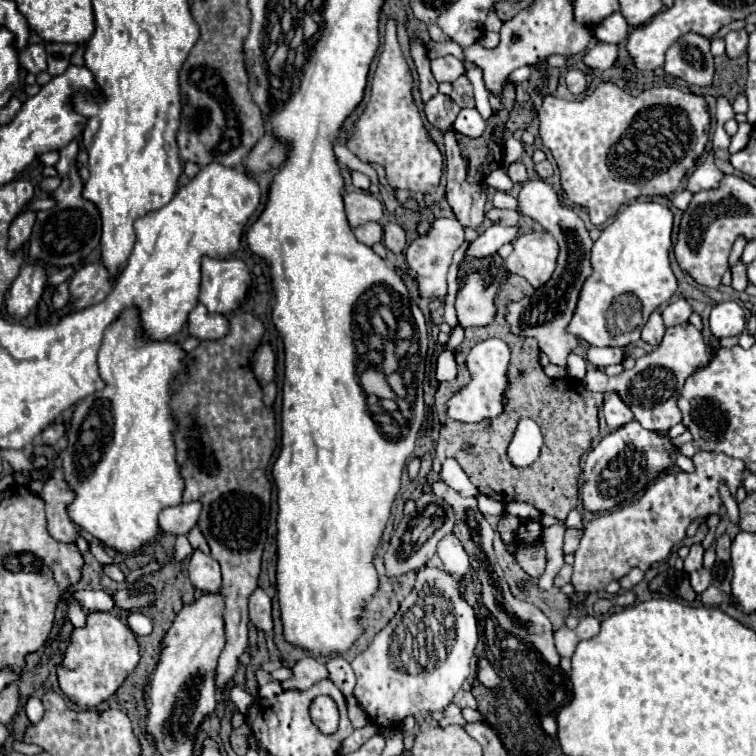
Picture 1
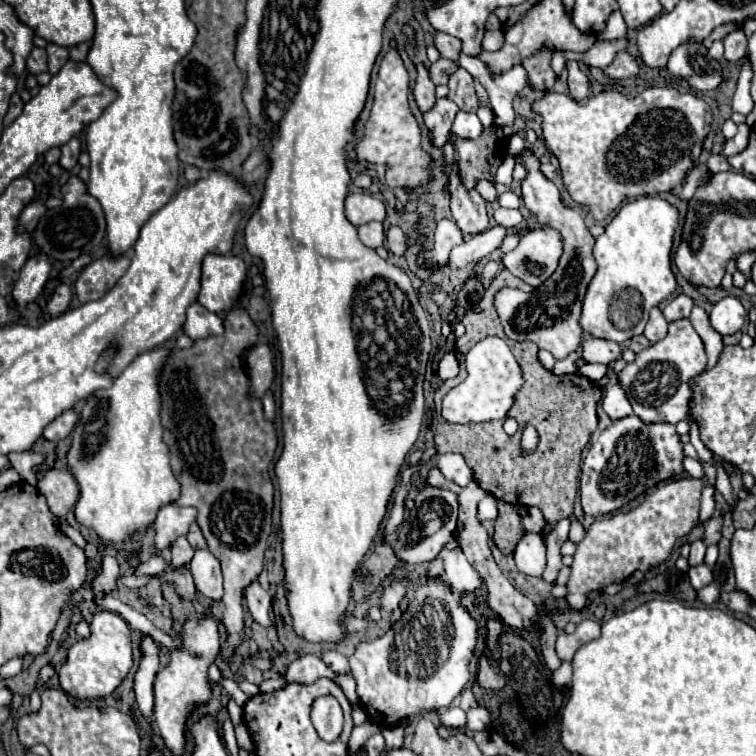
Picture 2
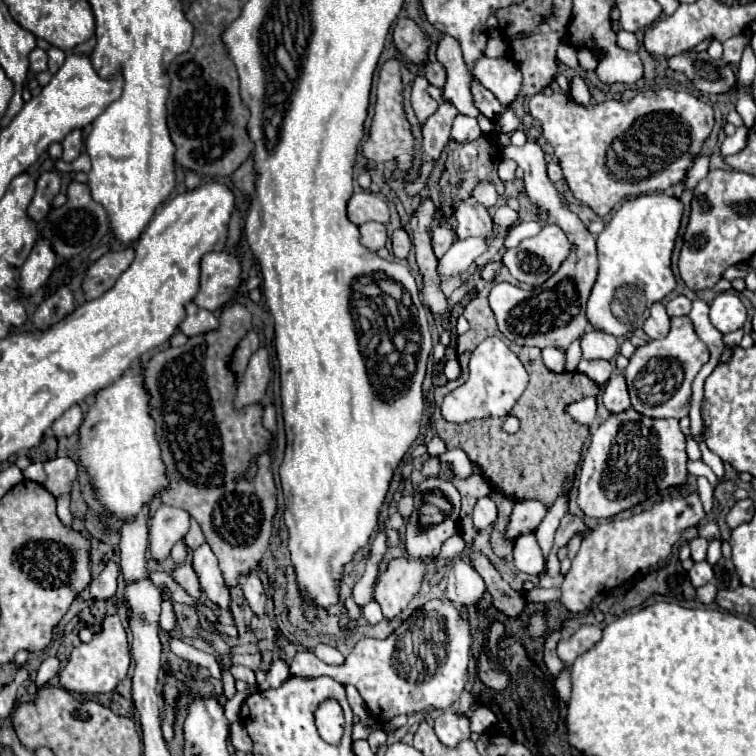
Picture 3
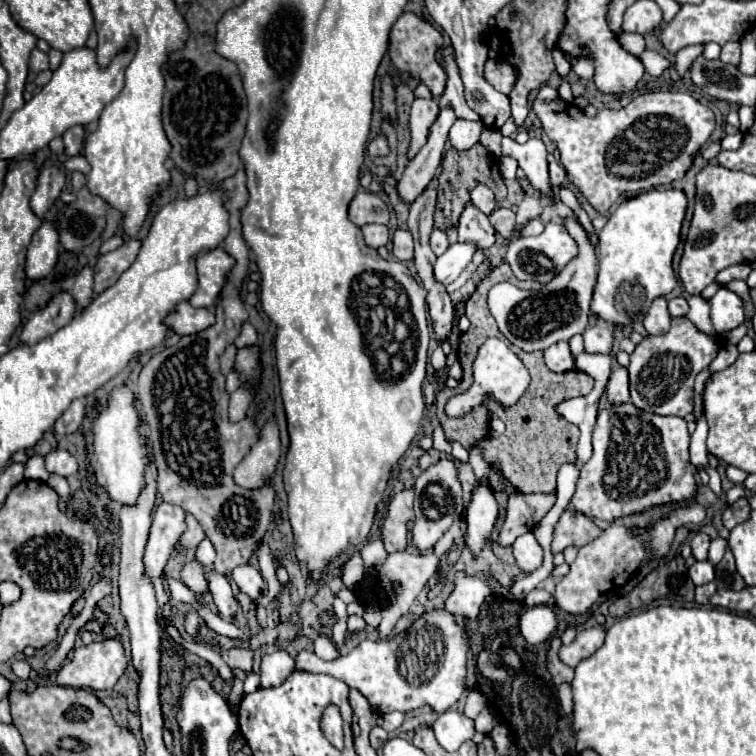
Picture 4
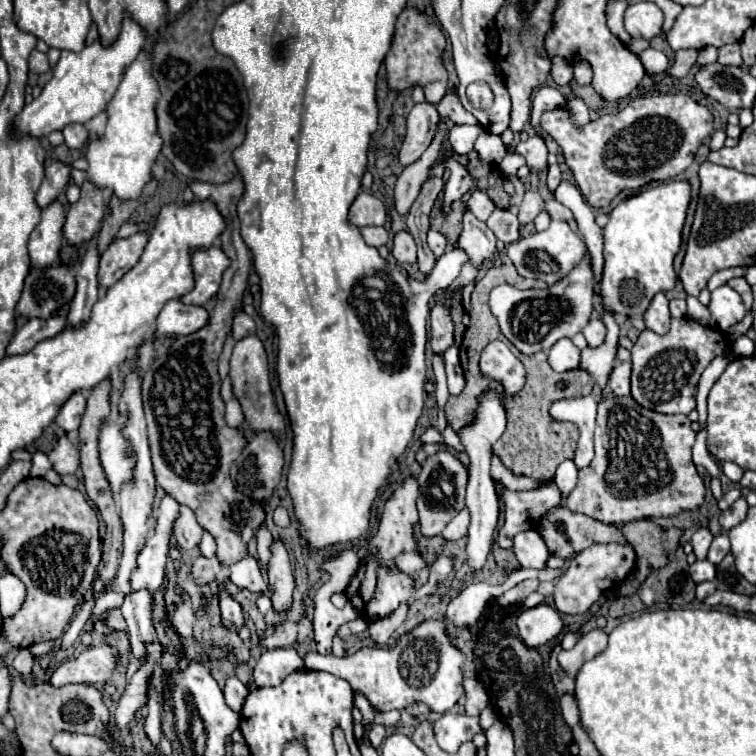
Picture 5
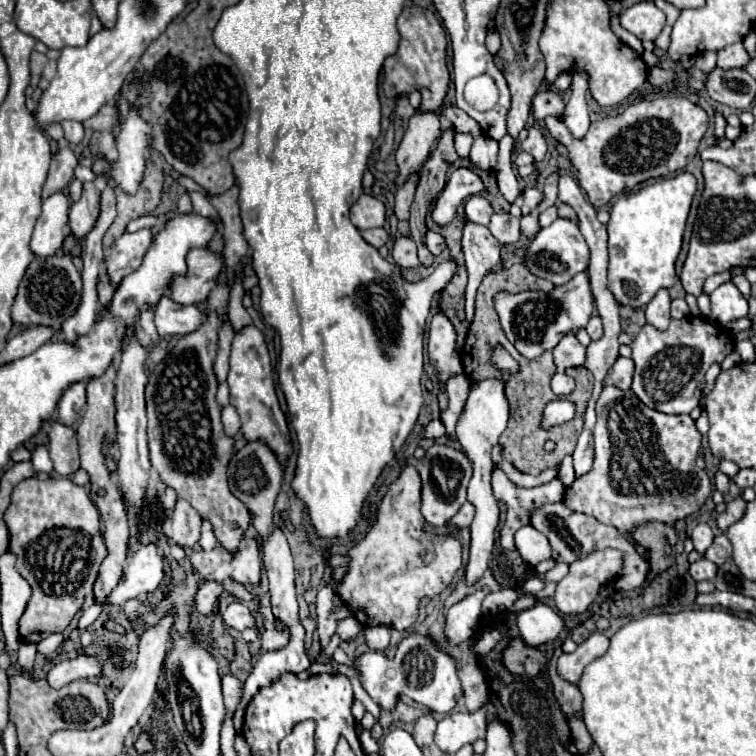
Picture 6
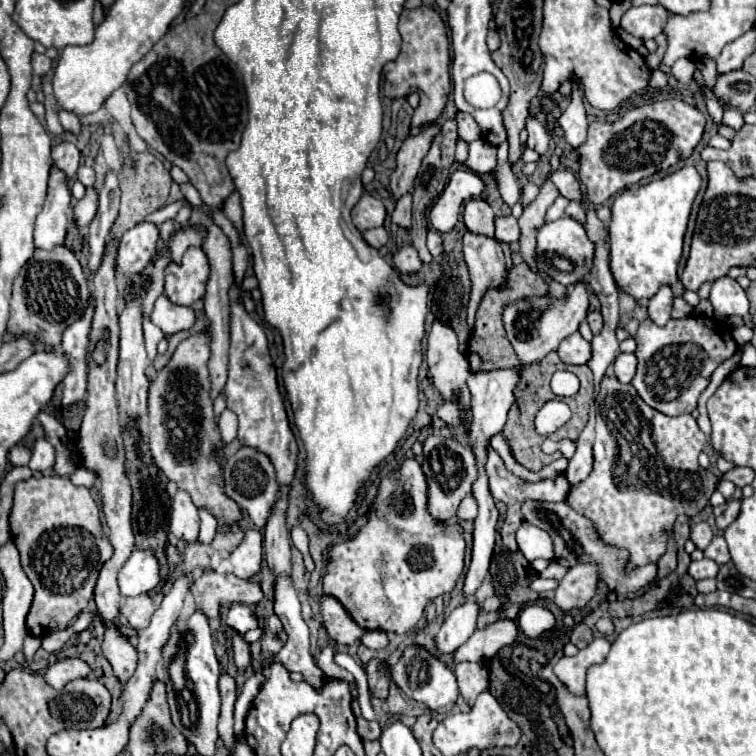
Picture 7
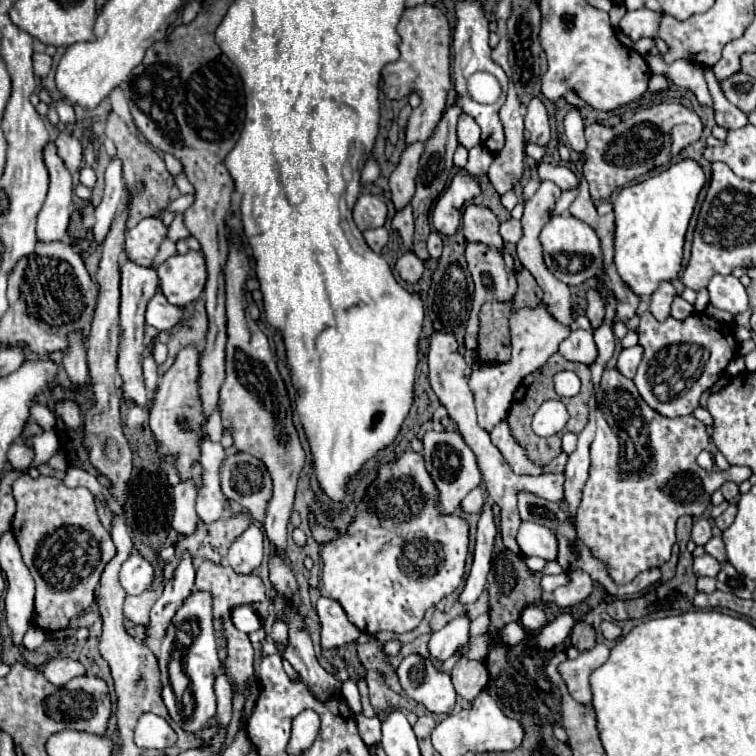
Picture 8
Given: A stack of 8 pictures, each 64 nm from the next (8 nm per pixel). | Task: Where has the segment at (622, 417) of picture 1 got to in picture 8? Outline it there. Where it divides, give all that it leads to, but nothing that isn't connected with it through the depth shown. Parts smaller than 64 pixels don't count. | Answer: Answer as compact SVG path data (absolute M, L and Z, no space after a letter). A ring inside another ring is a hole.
M640 344L632 346L632 348L624 348L618 356L618 370L626 376L626 378L634 378L638 364L644 358L644 348Z

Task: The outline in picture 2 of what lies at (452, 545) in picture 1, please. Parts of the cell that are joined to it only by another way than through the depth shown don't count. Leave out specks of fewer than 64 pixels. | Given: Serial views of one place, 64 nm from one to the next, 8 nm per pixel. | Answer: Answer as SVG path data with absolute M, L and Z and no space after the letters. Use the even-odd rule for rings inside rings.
M442 550L440 556L444 558L446 568L446 582L456 596L464 596L466 592L476 592L482 586L482 578L478 572L470 566L470 562L464 558L462 550Z

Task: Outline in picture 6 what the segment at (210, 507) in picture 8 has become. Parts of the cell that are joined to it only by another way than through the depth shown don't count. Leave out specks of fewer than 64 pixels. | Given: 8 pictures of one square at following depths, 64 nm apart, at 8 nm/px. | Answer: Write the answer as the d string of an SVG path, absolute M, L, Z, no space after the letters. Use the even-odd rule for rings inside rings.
M204 520L202 522L202 536L200 536L200 546L204 548L204 550L212 550L214 546L216 546L216 536L214 536L214 532L212 532L212 524L208 522L208 520Z

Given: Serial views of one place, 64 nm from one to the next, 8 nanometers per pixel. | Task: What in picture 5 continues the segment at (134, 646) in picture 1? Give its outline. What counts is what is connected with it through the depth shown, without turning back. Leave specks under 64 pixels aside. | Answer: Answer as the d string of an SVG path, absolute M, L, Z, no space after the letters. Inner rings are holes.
M110 646L100 648L88 648L82 652L82 656L62 662L54 674L50 676L52 686L64 686L64 684L104 684L110 680L114 672L114 660L116 654Z

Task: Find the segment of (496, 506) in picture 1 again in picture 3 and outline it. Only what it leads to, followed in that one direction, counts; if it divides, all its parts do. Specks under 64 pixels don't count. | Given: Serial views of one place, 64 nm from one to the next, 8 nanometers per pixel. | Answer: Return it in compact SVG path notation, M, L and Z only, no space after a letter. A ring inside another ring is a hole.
M488 496L478 498L478 502L474 506L474 512L472 512L472 520L474 520L474 530L476 532L494 524L496 522L496 504Z

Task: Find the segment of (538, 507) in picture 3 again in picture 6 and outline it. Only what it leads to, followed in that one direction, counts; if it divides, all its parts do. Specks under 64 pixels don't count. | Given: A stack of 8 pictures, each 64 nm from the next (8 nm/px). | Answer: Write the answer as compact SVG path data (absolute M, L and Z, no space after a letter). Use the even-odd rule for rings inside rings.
M498 466L492 468L492 490L496 500L504 502L508 508L508 516L504 522L504 528L500 530L500 544L506 550L514 550L514 534L520 526L524 526L524 520L530 518L530 512L536 506L542 506L546 502L562 502L566 486L562 480L554 478L548 484L536 486L536 488L520 488L516 486Z

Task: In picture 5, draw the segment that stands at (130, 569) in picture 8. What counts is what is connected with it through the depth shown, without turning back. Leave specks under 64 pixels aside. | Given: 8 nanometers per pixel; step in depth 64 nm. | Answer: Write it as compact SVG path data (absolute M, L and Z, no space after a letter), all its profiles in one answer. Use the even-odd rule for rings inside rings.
M166 494L162 498L156 530L152 536L148 536L144 548L140 550L136 568L130 578L132 592L138 592L142 588L156 592L162 586L166 558L168 558L168 550L170 550L170 532L172 532L174 520L178 516L178 508L180 508L180 504L170 494ZM106 590L106 592L96 600L94 610L92 610L91 614L92 617L89 618L89 621L94 622L100 617L102 612L106 612L106 610L110 610L110 608L122 606L122 602L124 602L124 594L122 594L122 592L118 592L118 590Z

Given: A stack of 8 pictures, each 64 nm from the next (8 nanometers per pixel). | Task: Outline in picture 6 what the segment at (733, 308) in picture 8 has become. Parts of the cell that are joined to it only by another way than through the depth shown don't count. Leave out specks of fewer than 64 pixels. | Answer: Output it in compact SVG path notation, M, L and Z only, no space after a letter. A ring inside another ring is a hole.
M732 282L720 284L710 294L710 302L712 302L710 320L716 322L718 326L726 326L732 320L748 316L748 302Z

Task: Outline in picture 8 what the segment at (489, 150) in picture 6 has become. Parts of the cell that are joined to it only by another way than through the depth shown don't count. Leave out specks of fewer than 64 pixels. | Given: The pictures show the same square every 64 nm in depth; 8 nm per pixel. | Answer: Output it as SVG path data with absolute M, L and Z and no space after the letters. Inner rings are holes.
M474 146L470 150L470 158L468 158L468 164L466 164L466 172L470 176L484 176L492 164L492 158L494 154L488 154L488 150L484 150L484 146Z

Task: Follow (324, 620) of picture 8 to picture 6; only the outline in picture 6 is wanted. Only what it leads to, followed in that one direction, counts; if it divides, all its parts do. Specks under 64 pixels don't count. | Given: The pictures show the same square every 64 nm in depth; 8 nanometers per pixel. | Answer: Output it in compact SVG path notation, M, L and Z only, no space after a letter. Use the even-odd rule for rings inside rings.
M348 616L348 618L342 618L338 620L336 624L336 634L340 636L342 642L352 642L356 640L356 636L362 632L362 626L356 622L354 616Z

